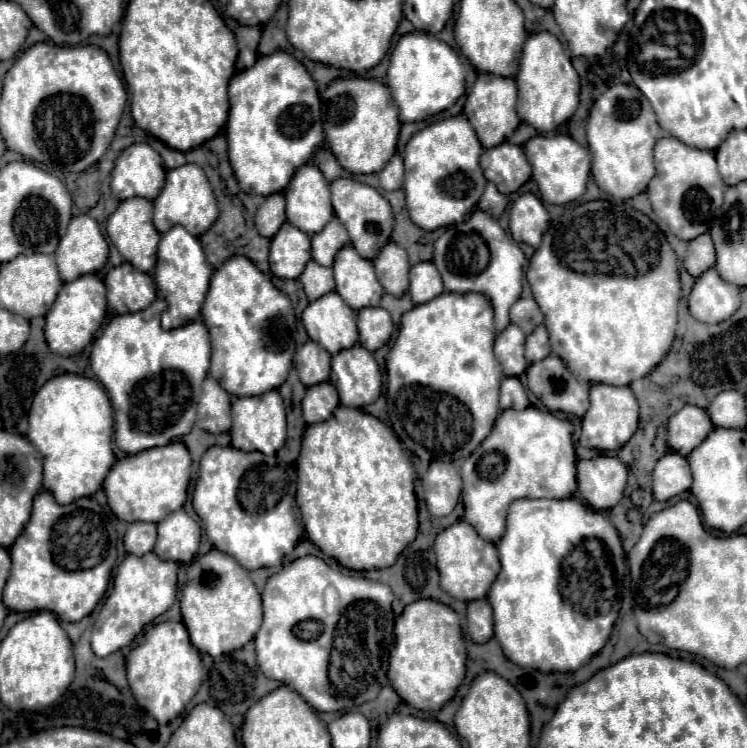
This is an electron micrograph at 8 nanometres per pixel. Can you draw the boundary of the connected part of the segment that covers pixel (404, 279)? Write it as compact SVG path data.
M386 244L386 248L382 248L382 252L378 252L378 256L372 262L378 272L378 282L384 286L388 294L402 296L408 290L410 262L406 250L400 244Z

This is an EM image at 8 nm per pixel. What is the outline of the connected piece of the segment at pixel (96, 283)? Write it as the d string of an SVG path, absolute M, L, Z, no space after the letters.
M86 274L74 282L66 282L58 294L58 300L46 314L44 336L50 350L60 356L72 356L82 352L82 348L92 342L96 330L102 326L104 316L106 316L106 286L100 276Z

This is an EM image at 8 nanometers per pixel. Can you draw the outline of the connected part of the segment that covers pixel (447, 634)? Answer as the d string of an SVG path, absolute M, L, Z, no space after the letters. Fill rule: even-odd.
M438 600L408 604L394 624L394 648L390 650L388 680L400 698L424 712L440 710L462 684L466 674L466 646L462 642L458 614Z

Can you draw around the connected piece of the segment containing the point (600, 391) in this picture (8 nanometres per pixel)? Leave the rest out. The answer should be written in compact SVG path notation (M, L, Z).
M592 384L590 408L582 418L580 444L584 448L596 448L596 450L618 450L632 438L636 428L638 428L638 402L630 386Z

